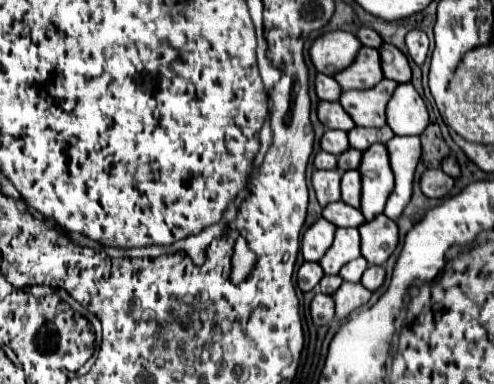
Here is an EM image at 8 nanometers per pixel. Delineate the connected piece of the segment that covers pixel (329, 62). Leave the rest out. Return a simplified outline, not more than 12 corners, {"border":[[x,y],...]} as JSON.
{"border":[[337,30],[315,38],[309,56],[331,76],[353,62],[361,42]]}

